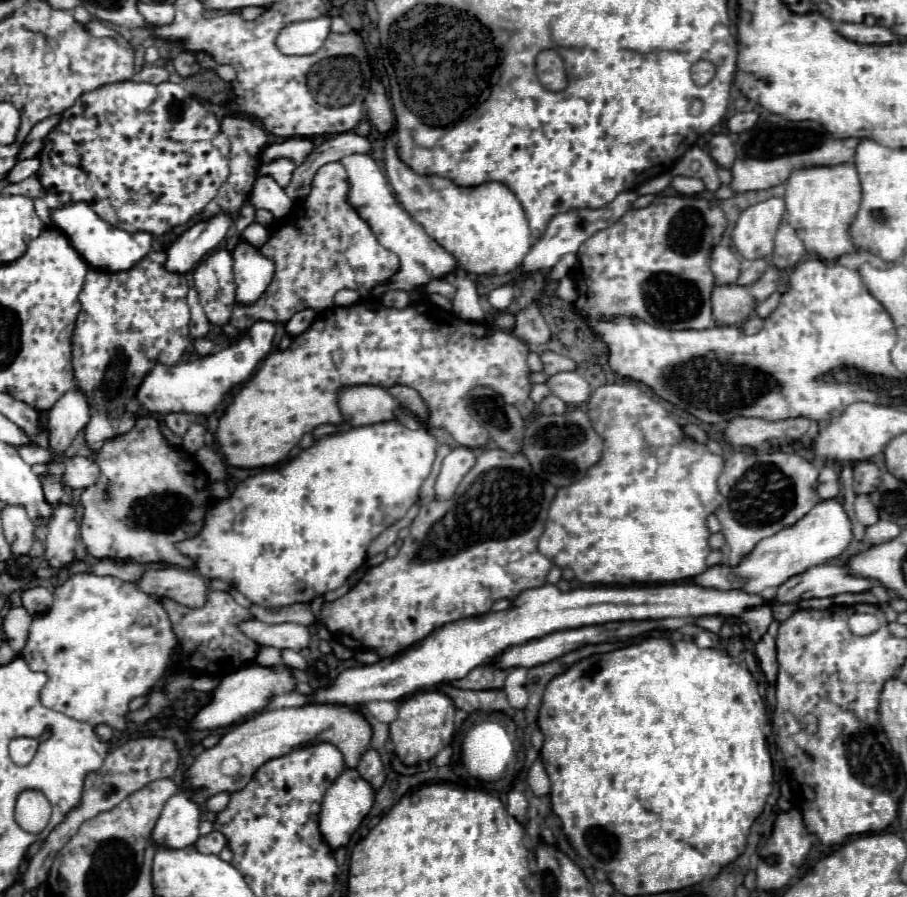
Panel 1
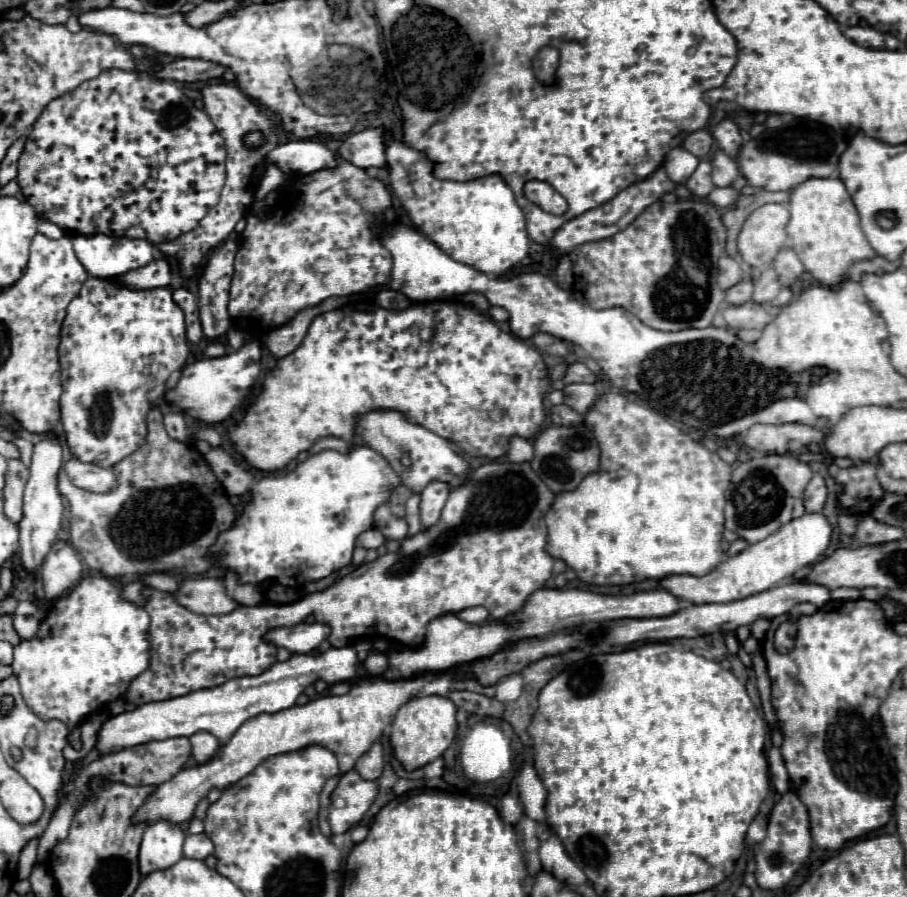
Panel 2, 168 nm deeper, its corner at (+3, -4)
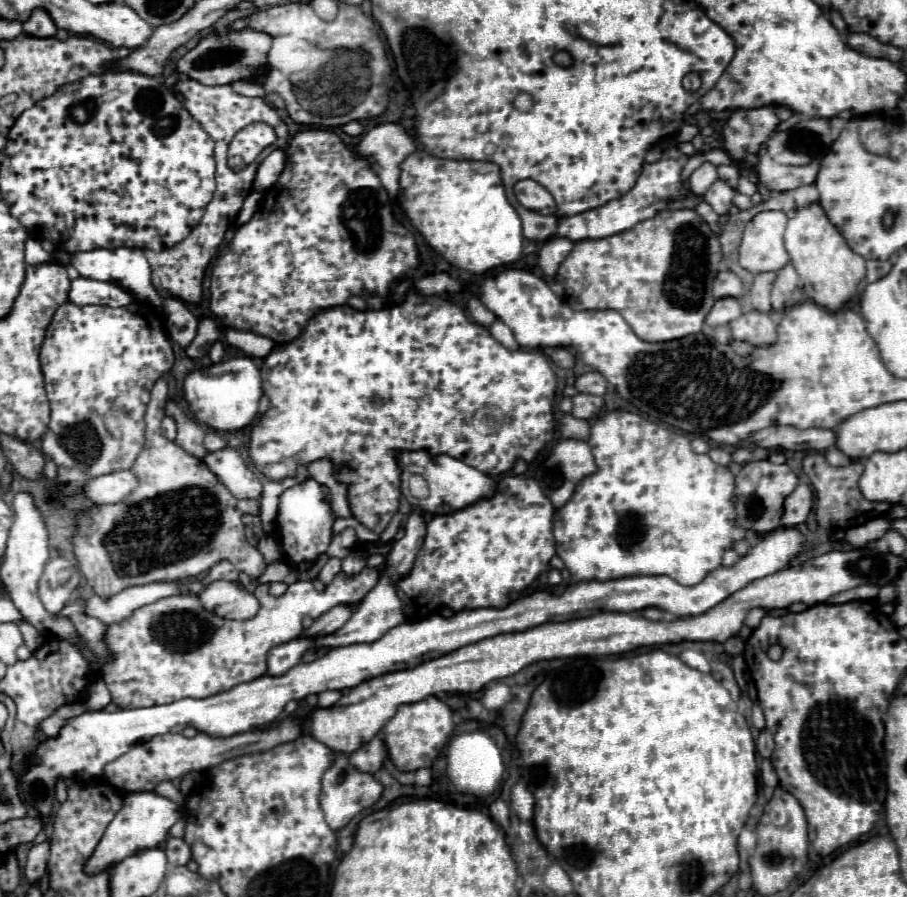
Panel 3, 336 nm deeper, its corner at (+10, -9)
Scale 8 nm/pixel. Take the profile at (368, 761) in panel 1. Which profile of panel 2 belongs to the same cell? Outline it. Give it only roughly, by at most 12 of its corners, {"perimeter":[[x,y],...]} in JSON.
{"perimeter":[[374,743],[358,761],[356,771],[376,781],[384,767],[384,747]]}

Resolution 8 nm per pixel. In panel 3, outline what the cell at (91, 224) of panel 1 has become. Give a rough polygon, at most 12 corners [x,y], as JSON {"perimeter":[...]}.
{"perimeter":[[139,248],[75,252],[71,266],[89,280],[119,282],[161,308]]}

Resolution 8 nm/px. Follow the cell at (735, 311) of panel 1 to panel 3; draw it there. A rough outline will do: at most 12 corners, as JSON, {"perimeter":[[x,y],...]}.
{"perimeter":[[749,310],[729,324],[735,340],[767,346],[777,324],[767,312]]}

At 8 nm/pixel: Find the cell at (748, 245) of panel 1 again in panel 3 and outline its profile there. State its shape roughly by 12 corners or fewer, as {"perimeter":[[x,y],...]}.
{"perimeter":[[759,212],[745,226],[739,264],[753,272],[789,262],[785,212]]}

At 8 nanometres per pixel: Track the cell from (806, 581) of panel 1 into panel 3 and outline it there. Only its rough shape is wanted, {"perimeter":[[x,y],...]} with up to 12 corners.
{"perimeter":[[765,608],[749,610],[745,626],[757,628],[761,618],[769,614]]}

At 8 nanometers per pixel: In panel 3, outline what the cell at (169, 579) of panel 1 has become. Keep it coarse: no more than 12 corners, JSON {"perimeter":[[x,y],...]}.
{"perimeter":[[225,580],[197,598],[205,610],[231,620],[253,618],[259,600]]}

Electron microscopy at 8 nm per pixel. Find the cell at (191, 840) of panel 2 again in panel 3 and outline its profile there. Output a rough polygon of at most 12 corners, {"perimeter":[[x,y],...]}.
{"perimeter":[[167,838],[165,852],[171,866],[191,860],[191,846],[183,838]]}

